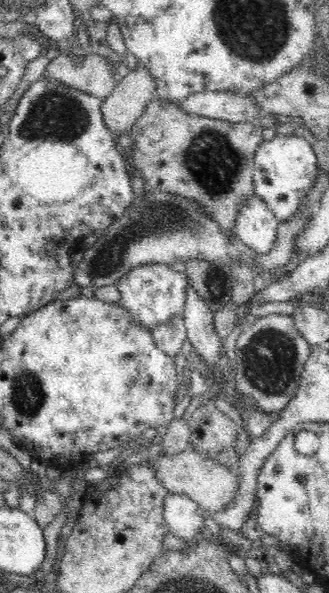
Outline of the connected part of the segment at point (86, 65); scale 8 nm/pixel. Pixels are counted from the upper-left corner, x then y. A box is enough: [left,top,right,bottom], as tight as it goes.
[43,53,116,100]

